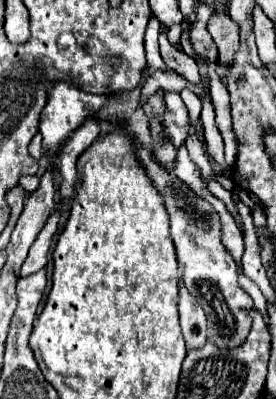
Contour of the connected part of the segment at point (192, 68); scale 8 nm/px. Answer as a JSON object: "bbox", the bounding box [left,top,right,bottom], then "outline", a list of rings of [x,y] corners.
{"bbox":[160,33,202,85],"outline":[[[160,33],[160,53],[162,53],[162,59],[164,59],[164,63],[168,65],[168,69],[184,75],[184,79],[186,79],[188,83],[192,83],[192,85],[200,85],[200,83],[202,83],[202,77],[200,77],[200,73],[198,73],[196,61],[194,61],[192,57],[188,57],[186,53],[174,49],[174,47],[168,43],[168,39],[166,39],[164,33]]]}

